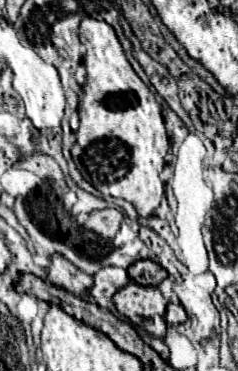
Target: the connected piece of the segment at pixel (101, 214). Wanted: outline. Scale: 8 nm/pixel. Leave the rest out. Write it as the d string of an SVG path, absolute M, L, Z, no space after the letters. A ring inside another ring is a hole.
M104 208L104 210L94 210L90 214L90 218L86 220L86 228L100 234L106 240L112 240L122 224L122 212L118 212L116 208Z

